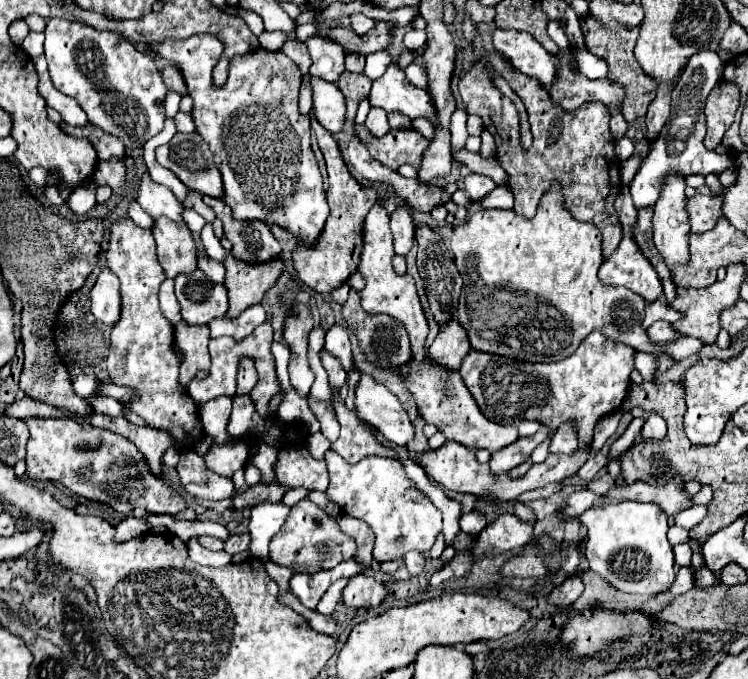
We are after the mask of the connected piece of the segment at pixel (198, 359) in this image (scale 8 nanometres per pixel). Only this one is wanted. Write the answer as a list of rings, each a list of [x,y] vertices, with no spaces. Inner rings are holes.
[[[180,321],[176,327],[176,347],[182,353],[180,365],[180,383],[186,387],[198,371],[210,369],[210,355],[208,355],[208,341],[210,329],[206,325],[188,325]]]

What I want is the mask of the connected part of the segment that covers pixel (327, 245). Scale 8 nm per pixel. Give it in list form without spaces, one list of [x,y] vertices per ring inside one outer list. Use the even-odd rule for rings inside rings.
[[[310,113],[310,121],[318,139],[318,147],[326,159],[326,169],[328,169],[326,199],[330,205],[330,215],[326,219],[324,231],[320,233],[320,241],[314,247],[298,245],[292,253],[292,263],[304,287],[308,287],[314,293],[328,293],[330,289],[340,287],[356,271],[360,263],[360,255],[362,255],[362,223],[378,197],[374,189],[364,189],[356,183],[356,179],[350,177],[348,167],[342,161],[338,143],[334,141],[332,133],[324,131],[322,125],[318,125],[318,121],[312,117],[312,113]]]

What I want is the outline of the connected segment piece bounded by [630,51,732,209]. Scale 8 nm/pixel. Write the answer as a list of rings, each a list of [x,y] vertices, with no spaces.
[[[700,51],[690,57],[682,77],[678,79],[678,83],[672,91],[670,121],[666,121],[664,129],[654,139],[648,157],[644,159],[644,163],[640,165],[638,173],[634,175],[634,179],[630,183],[630,195],[632,195],[632,201],[636,203],[636,209],[652,207],[656,203],[662,181],[670,173],[682,173],[684,177],[692,175],[692,173],[720,175],[722,171],[726,171],[732,165],[730,155],[718,155],[704,147],[704,133],[706,133],[704,101],[706,101],[708,93],[720,83],[724,69],[726,69],[726,63],[722,61],[722,57],[716,51]]]

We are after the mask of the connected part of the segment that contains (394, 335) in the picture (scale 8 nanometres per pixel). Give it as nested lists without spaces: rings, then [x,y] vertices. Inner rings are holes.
[[[354,289],[350,291],[348,301],[342,305],[342,317],[344,317],[344,327],[354,331],[360,351],[368,363],[374,363],[378,369],[384,369],[384,371],[400,371],[402,365],[410,363],[412,347],[410,347],[406,329],[394,317],[388,317],[382,313],[380,315],[364,313],[360,299],[358,299],[358,291],[354,291]]]

